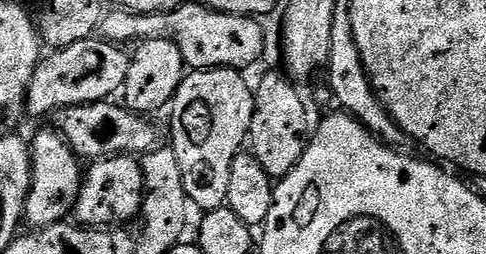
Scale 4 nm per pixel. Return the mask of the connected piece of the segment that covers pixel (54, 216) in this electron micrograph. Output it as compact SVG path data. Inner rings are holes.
M57 130L38 131L28 143L30 149L30 192L26 198L25 222L31 228L61 223L73 212L78 188L82 186L84 167L73 148Z

